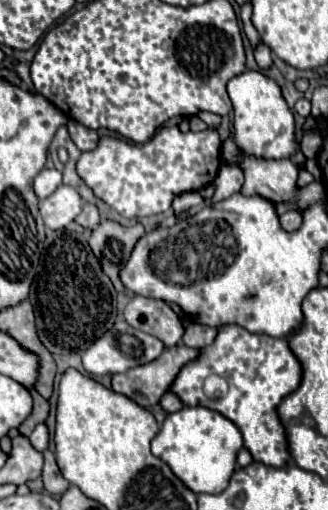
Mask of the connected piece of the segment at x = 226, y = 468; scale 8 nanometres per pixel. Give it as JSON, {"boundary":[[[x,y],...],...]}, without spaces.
{"boundary":[[[186,406],[166,416],[160,432],[152,440],[152,454],[164,460],[170,470],[194,494],[218,494],[226,488],[234,468],[236,454],[242,448],[240,430],[222,414],[204,406]]]}

